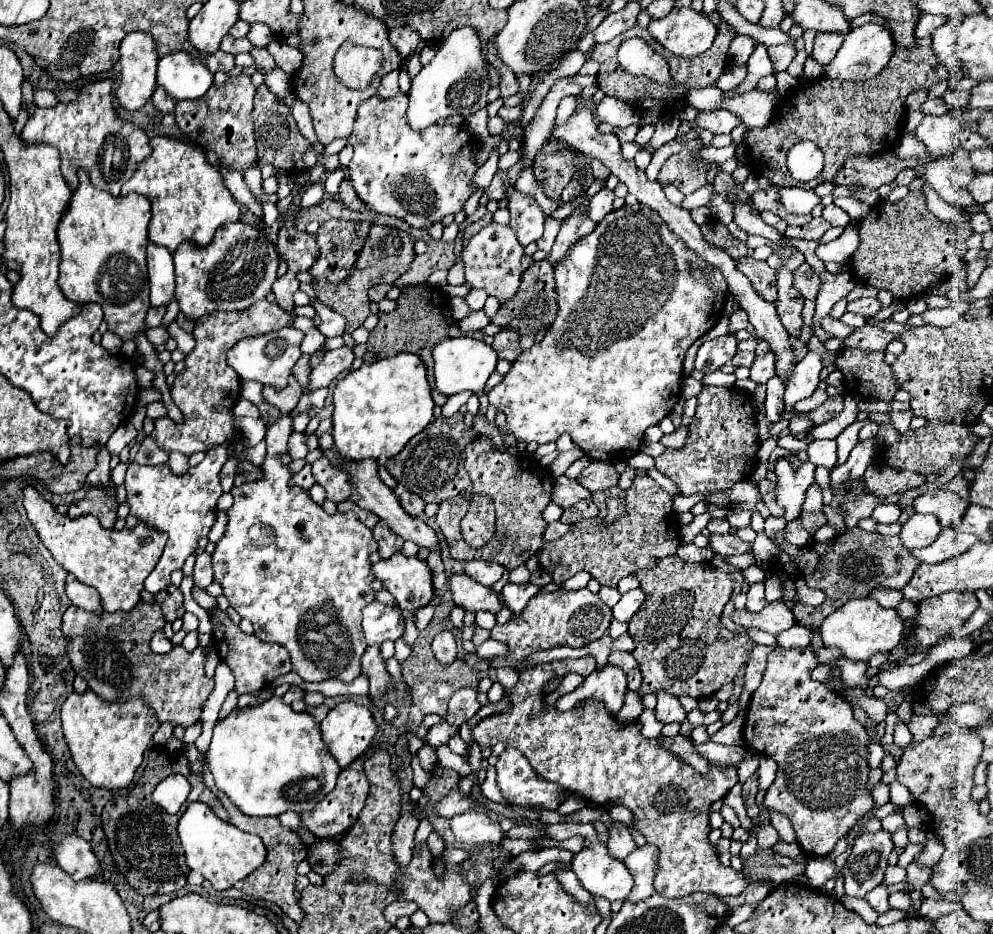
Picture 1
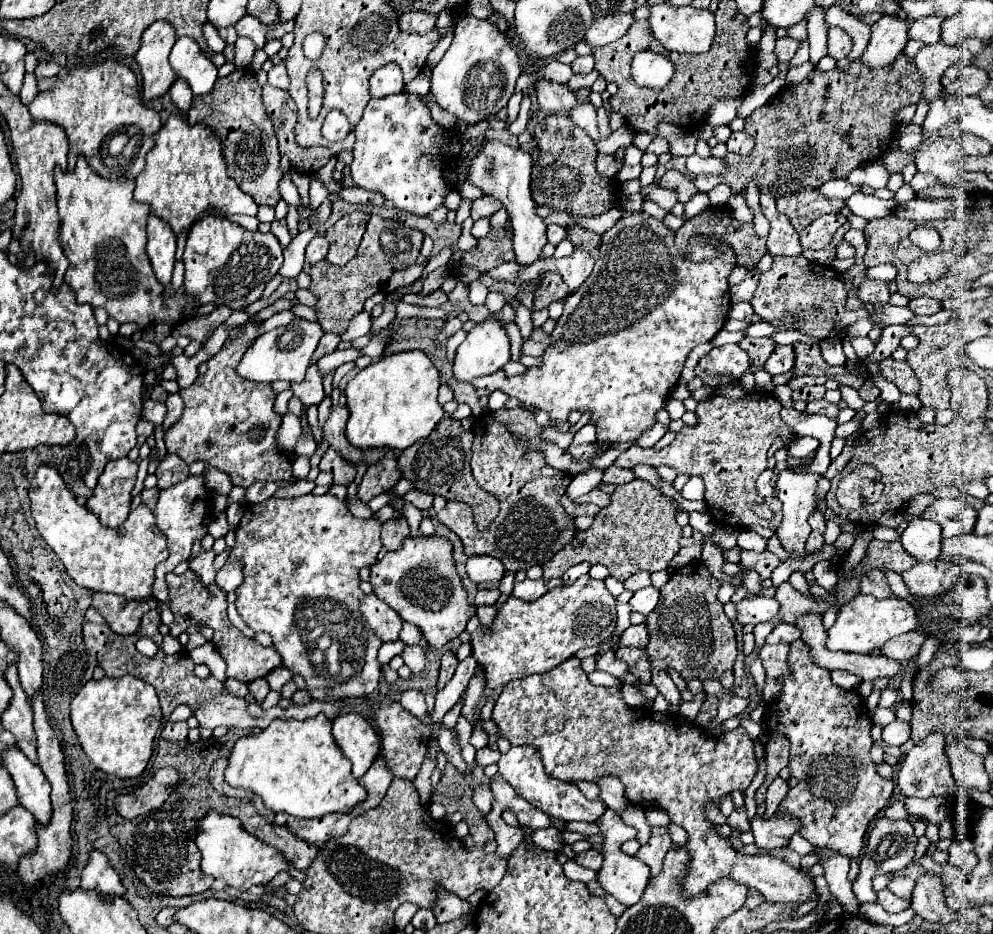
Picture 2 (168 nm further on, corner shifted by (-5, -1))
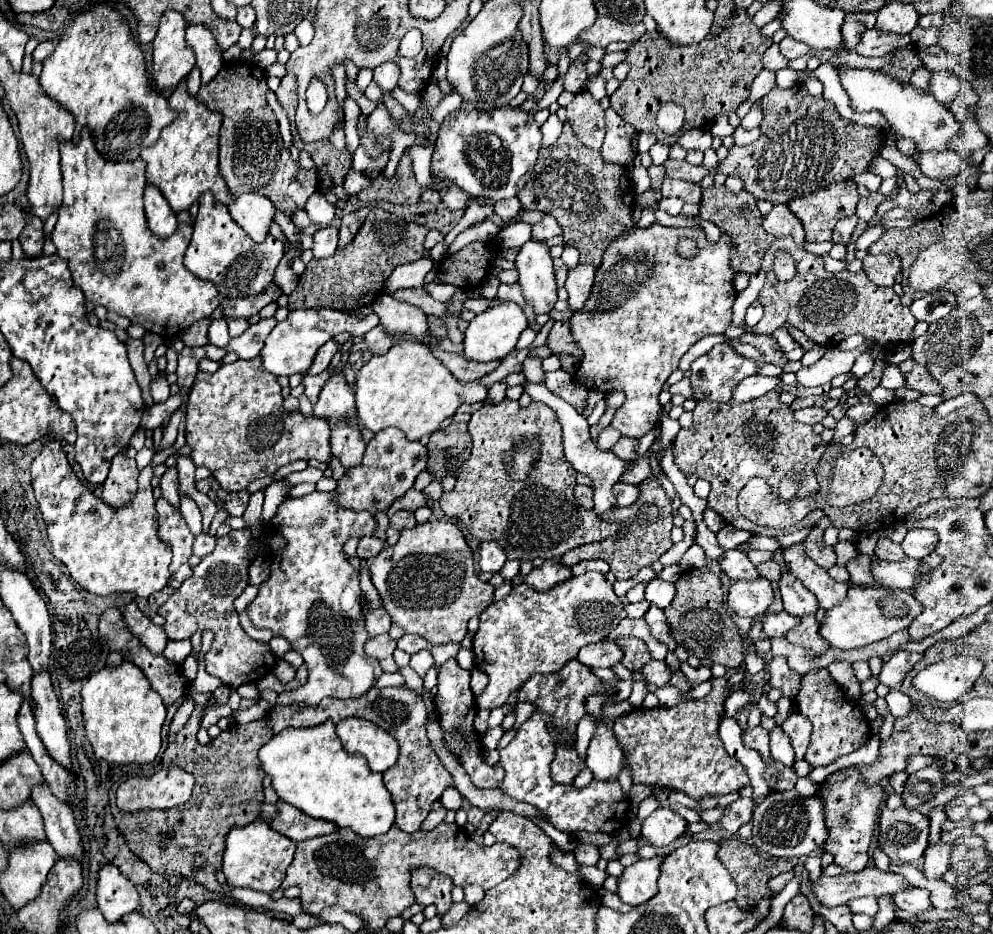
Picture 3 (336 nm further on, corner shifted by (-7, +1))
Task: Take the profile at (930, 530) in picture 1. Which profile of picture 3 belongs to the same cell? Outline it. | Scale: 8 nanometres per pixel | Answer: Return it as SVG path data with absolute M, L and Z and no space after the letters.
M912 528L906 538L902 540L902 550L908 558L914 560L922 560L928 554L932 554L936 550L936 542L938 542L938 534L936 530L928 530L928 528Z

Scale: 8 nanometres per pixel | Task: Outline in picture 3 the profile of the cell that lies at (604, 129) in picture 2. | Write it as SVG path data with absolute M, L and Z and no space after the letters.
M582 90L576 94L576 98L566 106L568 120L572 122L572 128L576 130L576 136L584 146L592 150L600 150L606 134L606 122L604 122L604 108L598 100L590 96L590 92Z

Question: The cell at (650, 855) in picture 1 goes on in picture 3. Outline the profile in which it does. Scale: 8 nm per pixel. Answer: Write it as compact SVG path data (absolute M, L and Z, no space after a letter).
M670 808L654 810L642 824L642 836L654 846L664 848L674 842L686 828L686 820Z

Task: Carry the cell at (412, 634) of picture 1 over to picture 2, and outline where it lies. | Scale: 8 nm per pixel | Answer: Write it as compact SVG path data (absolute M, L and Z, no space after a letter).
M406 646L402 658L404 658L404 664L412 670L412 674L420 674L426 664L426 658L420 646Z

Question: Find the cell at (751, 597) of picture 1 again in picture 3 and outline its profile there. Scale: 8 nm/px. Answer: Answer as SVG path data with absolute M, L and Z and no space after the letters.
M726 550L720 558L720 568L726 576L730 576L732 580L758 580L760 574L756 570L756 566L748 560L748 556L744 552L738 552L738 550Z

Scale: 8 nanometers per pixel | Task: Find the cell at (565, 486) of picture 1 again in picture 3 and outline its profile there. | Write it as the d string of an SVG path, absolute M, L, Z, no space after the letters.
M618 482L614 488L614 498L616 498L616 506L630 506L632 502L636 502L640 490L638 486L632 486L632 484L624 484L624 482Z

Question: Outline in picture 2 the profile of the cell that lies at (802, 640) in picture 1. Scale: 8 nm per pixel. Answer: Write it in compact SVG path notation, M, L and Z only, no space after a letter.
M778 624L778 626L770 632L770 636L766 638L766 642L768 642L768 644L780 644L780 642L790 644L790 642L794 642L794 640L798 640L798 638L800 638L800 630L798 630L794 624Z

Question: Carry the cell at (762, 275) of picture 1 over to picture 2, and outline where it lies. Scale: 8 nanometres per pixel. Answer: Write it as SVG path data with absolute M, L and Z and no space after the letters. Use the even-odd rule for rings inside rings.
M776 256L774 266L764 272L750 301L756 314L772 326L792 326L794 330L826 340L836 328L854 324L856 320L868 318L866 308L846 310L846 284L830 266L808 262L804 256ZM802 324L802 328L796 328Z

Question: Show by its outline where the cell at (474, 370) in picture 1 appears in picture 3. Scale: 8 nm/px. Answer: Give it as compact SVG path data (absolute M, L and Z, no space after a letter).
M502 302L494 308L488 308L468 324L468 330L464 332L464 356L472 362L504 360L514 350L524 328L528 328L528 318L518 304Z

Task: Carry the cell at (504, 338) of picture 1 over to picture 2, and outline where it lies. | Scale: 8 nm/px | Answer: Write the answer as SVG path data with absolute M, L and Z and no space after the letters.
M534 328L532 338L524 342L522 352L528 356L542 356L542 352L546 352L548 344L550 344L550 336L542 328Z

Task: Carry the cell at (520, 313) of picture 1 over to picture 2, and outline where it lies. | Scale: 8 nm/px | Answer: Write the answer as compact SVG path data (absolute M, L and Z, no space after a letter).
M548 272L546 278L542 280L540 288L538 288L536 294L534 294L534 310L548 308L554 300L566 298L568 294L570 294L570 292L568 292L568 286L564 284L562 276L558 276L556 272Z

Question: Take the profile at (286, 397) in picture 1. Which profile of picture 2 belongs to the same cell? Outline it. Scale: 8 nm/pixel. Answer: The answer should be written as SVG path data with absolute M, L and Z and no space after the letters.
M310 364L304 382L292 384L292 392L294 392L294 396L298 396L302 400L304 406L318 406L322 402L322 398L324 398L322 374L318 372L318 368L314 368L314 364Z

